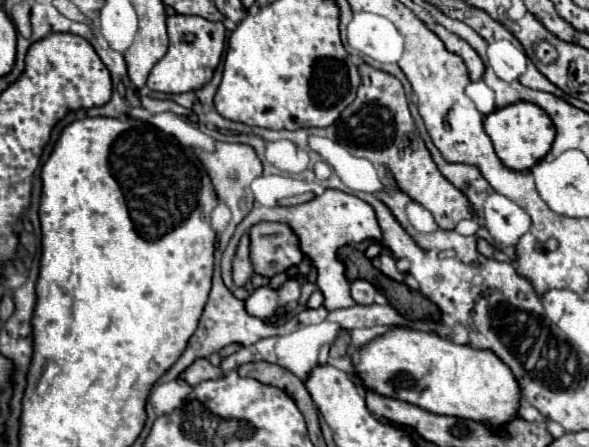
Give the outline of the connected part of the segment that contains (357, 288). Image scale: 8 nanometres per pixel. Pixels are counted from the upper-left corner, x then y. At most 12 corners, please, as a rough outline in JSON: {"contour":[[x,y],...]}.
{"contour":[[352,281],[352,299],[372,305],[376,289],[368,281]]}

